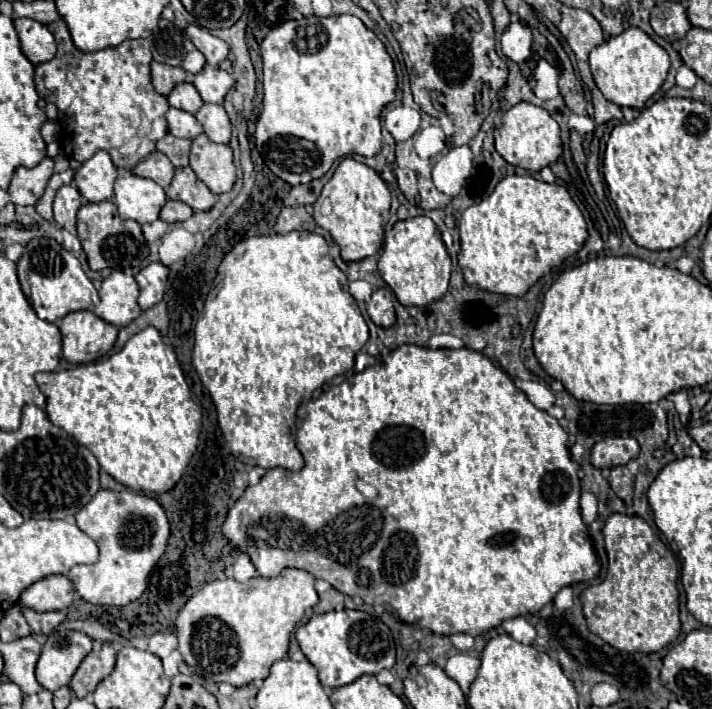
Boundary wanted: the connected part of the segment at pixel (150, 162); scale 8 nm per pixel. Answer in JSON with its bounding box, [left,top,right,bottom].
[133,152,175,188]

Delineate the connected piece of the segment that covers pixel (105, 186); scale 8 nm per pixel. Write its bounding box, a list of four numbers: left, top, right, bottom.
[75,150,117,202]

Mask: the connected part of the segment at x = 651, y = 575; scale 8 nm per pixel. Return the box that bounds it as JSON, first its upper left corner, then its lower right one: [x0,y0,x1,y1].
[581,514,681,652]

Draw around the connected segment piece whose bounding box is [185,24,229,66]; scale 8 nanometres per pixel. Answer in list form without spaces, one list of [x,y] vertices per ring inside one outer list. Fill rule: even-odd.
[[[191,24],[185,30],[187,30],[187,36],[191,38],[191,42],[203,52],[203,56],[207,58],[207,62],[211,66],[219,66],[227,58],[229,44],[225,40],[213,36],[207,28],[197,26],[197,24]]]

